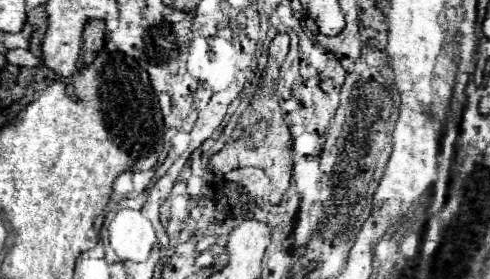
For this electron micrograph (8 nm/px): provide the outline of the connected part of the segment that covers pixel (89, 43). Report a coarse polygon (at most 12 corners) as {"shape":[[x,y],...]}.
{"shape":[[94,21],[84,31],[84,59],[92,63],[102,49],[104,23]]}

